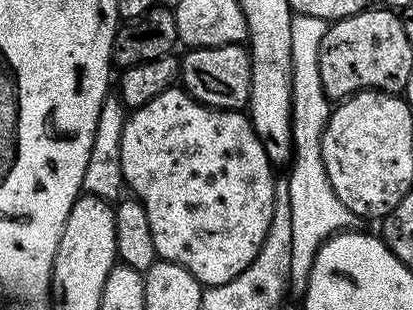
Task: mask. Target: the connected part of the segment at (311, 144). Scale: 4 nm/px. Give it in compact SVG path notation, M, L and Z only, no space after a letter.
M292 16L293 23L293 103L291 104L291 126L293 127L293 156L289 162L289 208L293 216L293 255L289 258L289 289L292 294L307 292L307 280L315 262L317 251L329 238L352 228L356 224L355 214L337 199L329 175L325 175L325 163L321 159L321 139L331 118L332 102L321 87L319 52L321 39L325 39L328 22L316 17Z

